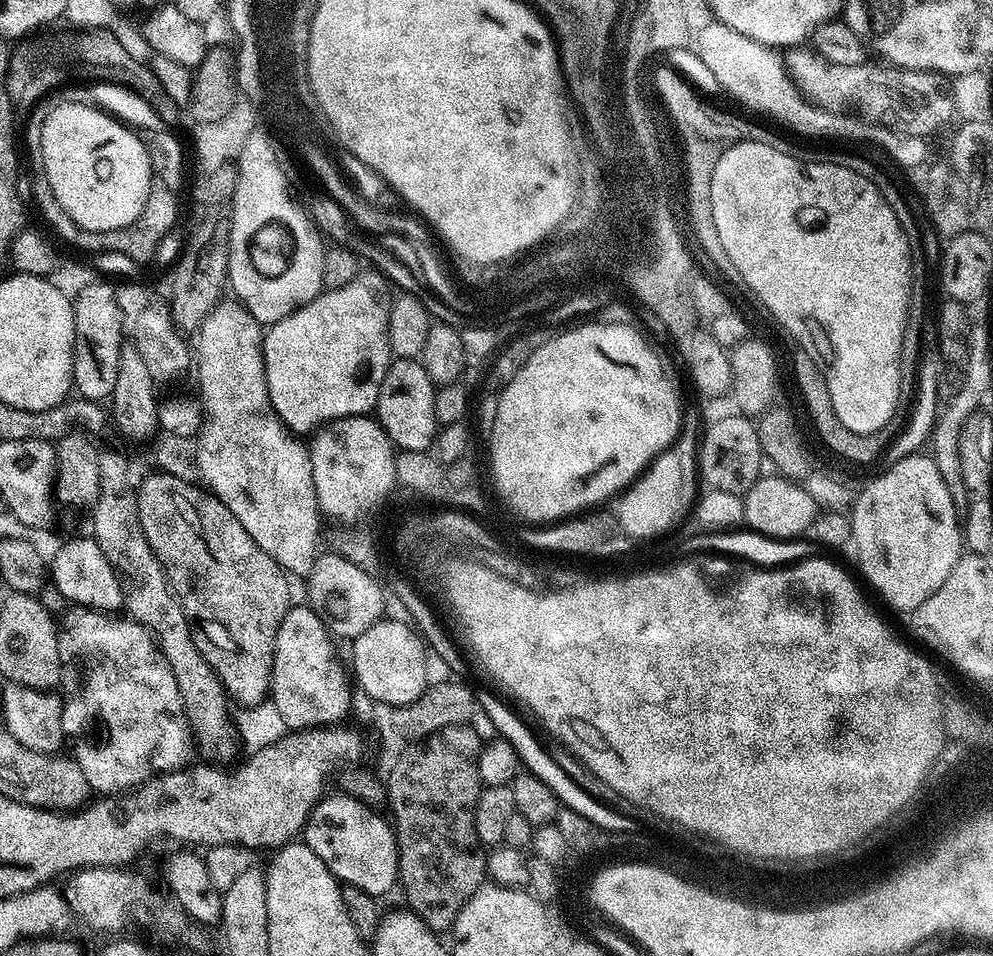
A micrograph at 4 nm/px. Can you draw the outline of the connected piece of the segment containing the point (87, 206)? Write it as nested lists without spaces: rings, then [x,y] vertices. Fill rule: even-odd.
[[[65,102],[54,105],[39,127],[41,140],[38,151],[42,154],[44,173],[54,198],[58,198],[58,206],[70,214],[72,221],[80,228],[95,232],[118,230],[133,224],[142,212],[142,206],[146,206],[146,198],[154,183],[150,158],[139,135],[99,108]]]

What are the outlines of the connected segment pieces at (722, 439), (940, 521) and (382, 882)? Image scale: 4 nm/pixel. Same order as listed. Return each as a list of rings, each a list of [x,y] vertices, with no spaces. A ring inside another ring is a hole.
[[[739,414],[735,419],[723,417],[720,420],[712,420],[709,428],[702,432],[698,440],[698,476],[705,480],[708,488],[727,490],[729,494],[743,496],[749,492],[762,475],[762,453],[756,424],[749,417]]]
[[[916,454],[911,460],[900,464],[900,467],[892,469],[891,475],[885,476],[883,480],[872,485],[872,488],[864,494],[863,500],[860,500],[856,510],[856,539],[859,540],[860,556],[863,557],[864,563],[864,568],[859,575],[872,583],[873,590],[890,607],[897,608],[904,614],[910,614],[915,608],[922,606],[922,602],[926,602],[926,598],[930,598],[930,594],[934,594],[934,590],[938,590],[938,586],[942,586],[942,582],[946,582],[946,578],[950,578],[950,570],[954,570],[954,566],[960,561],[962,555],[962,520],[954,510],[954,503],[950,500],[950,490],[946,486],[946,482],[942,482],[942,474],[938,474],[938,466],[931,455]]]
[[[351,794],[325,795],[309,814],[302,840],[314,850],[314,854],[318,854],[318,858],[322,858],[341,885],[358,886],[358,890],[366,890],[366,894],[383,898],[392,887],[397,887],[400,853],[393,825],[373,810],[365,801]]]

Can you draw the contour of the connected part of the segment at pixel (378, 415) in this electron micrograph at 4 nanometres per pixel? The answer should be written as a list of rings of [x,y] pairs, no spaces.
[[[393,359],[386,370],[386,378],[382,378],[382,386],[378,394],[378,402],[374,409],[375,419],[380,421],[385,434],[392,439],[397,449],[405,452],[416,452],[433,447],[438,425],[434,414],[434,398],[436,397],[437,385],[432,383],[430,374],[426,374],[423,363],[419,359],[401,360]]]

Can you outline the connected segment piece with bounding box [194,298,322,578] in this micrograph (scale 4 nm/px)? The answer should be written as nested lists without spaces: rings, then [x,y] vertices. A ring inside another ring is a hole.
[[[224,298],[213,308],[208,317],[202,321],[195,336],[194,376],[196,372],[196,384],[200,387],[198,405],[200,411],[203,413],[203,423],[200,425],[198,431],[200,449],[196,452],[196,464],[200,467],[201,478],[205,480],[203,483],[206,485],[207,491],[211,492],[213,496],[218,497],[226,506],[226,510],[230,510],[230,514],[234,514],[234,518],[238,518],[238,522],[242,522],[246,534],[250,534],[250,538],[254,538],[254,542],[258,542],[258,546],[262,546],[262,550],[266,550],[266,554],[270,554],[270,558],[274,558],[277,564],[284,569],[285,573],[291,574],[293,577],[295,577],[294,575],[300,576],[300,578],[307,577],[308,573],[312,570],[312,563],[316,561],[318,555],[316,546],[320,538],[320,520],[322,521],[320,504],[316,500],[316,491],[314,490],[312,454],[309,445],[305,441],[303,444],[300,441],[303,439],[297,438],[293,433],[289,432],[285,424],[280,421],[280,415],[276,413],[274,406],[270,402],[270,394],[266,386],[266,374],[264,373],[262,326],[244,309],[243,304],[232,298]]]

